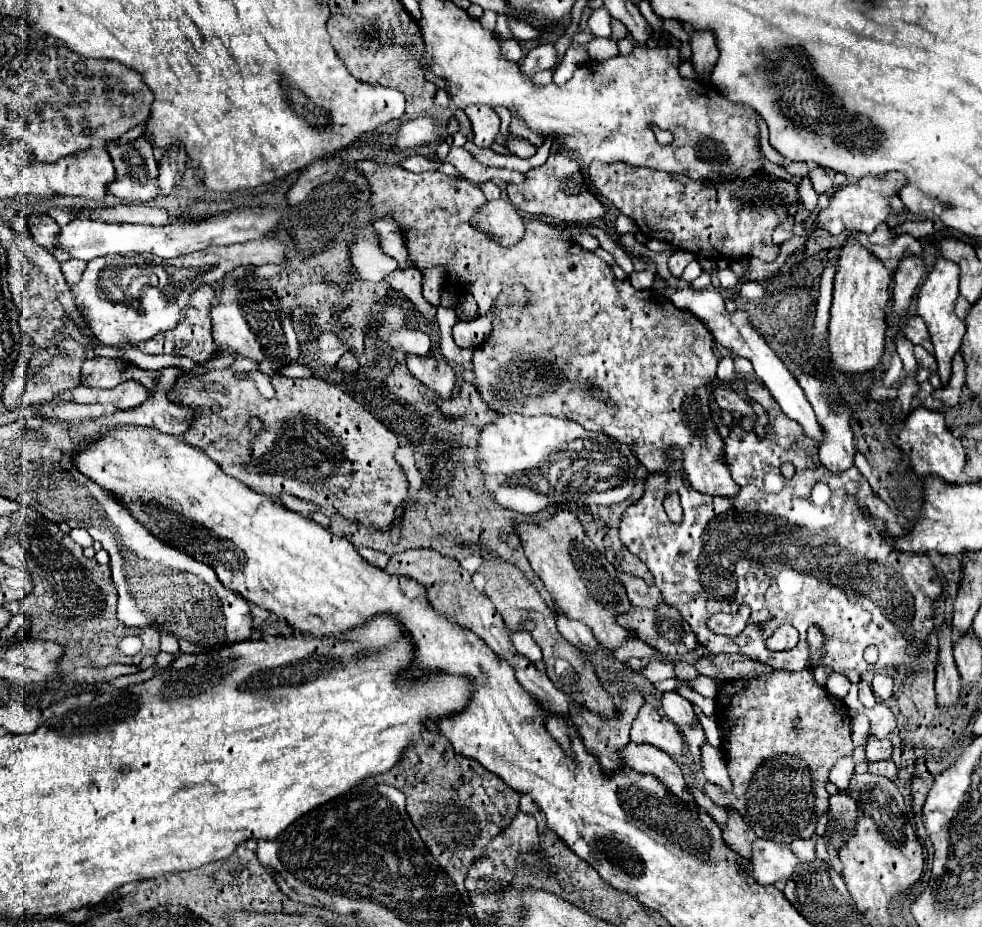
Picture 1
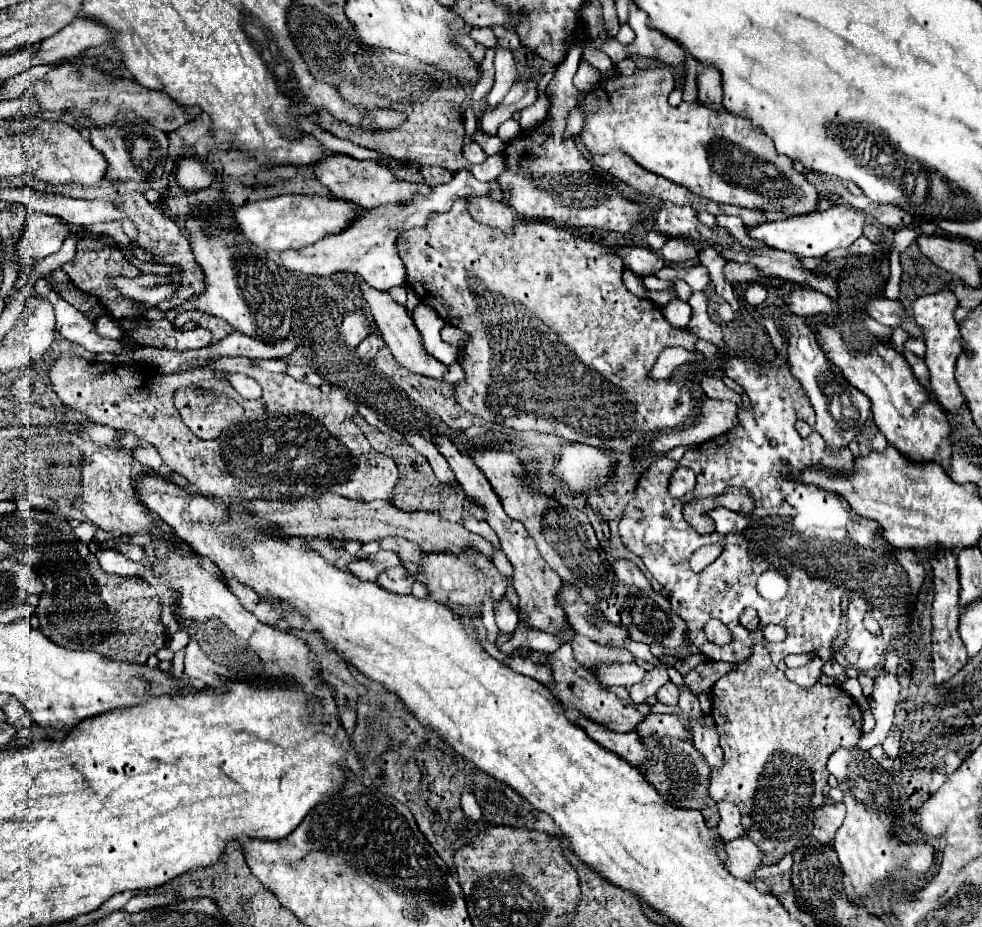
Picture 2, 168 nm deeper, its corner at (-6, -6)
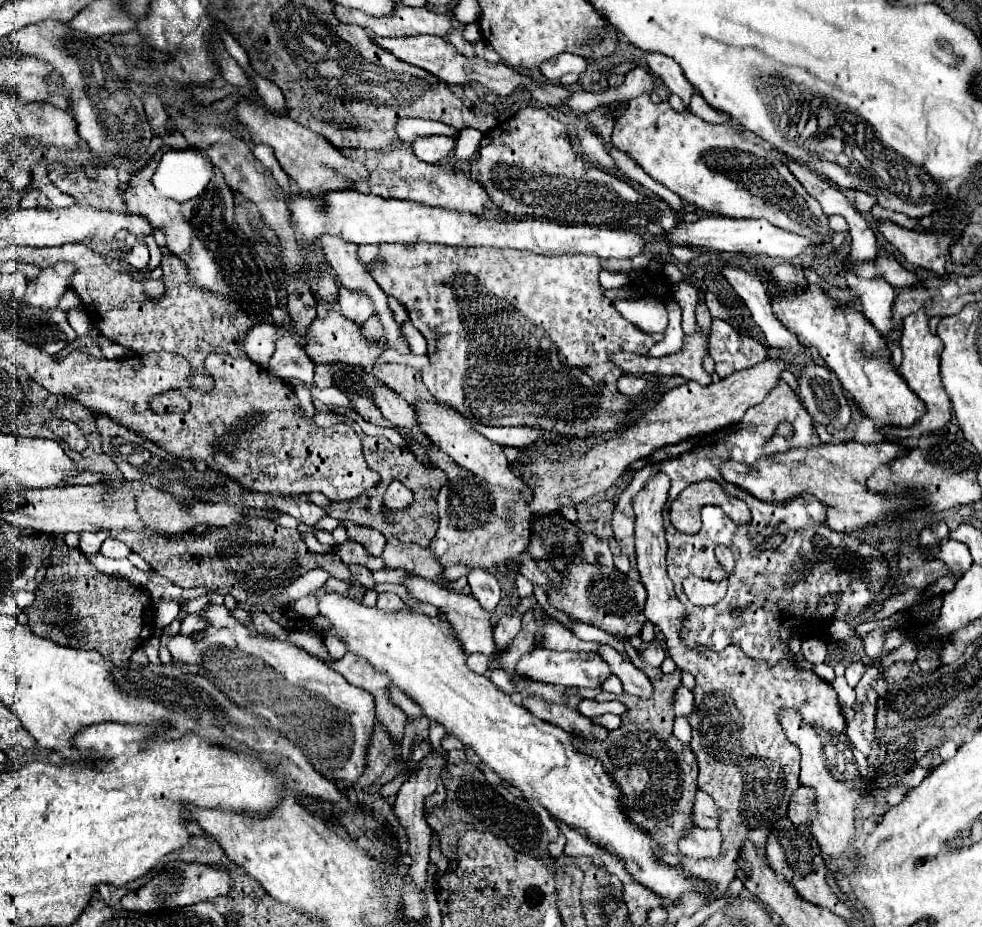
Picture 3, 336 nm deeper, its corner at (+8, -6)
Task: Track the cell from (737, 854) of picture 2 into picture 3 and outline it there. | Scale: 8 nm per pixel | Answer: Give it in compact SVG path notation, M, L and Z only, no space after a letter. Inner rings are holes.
M695 827L679 841L679 851L687 859L717 859L721 855L721 831L705 831Z

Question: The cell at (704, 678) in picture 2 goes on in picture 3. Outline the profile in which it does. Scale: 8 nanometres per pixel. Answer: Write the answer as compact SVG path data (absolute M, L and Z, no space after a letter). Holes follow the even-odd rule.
M675 671L671 675L663 675L661 679L653 681L653 695L649 699L641 699L641 697L633 697L633 695L613 695L603 691L601 695L597 695L597 701L621 701L627 705L627 713L621 717L621 727L617 731L611 731L609 737L605 741L589 741L589 743L581 743L579 751L597 757L599 761L605 763L605 769L609 771L609 775L619 783L625 799L623 805L631 817L633 823L637 823L639 827L645 827L647 831L653 833L653 839L657 839L657 843L661 847L665 847L667 843L679 841L681 835L685 835L685 831L689 831L689 827L693 825L693 795L697 793L697 759L691 751L691 747L683 745L675 735L673 735L673 695L677 691L677 687L681 685L681 671Z

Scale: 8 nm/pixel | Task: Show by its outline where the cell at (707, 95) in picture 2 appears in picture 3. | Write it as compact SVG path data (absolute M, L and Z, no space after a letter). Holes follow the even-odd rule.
M699 93L693 95L693 99L691 99L691 103L689 103L689 111L691 111L693 115L705 119L707 123L713 123L713 125L725 123L725 121L729 119L729 115L725 115L725 113L721 113L721 111L715 111L713 107L709 107L709 105L705 103L705 99L701 99Z

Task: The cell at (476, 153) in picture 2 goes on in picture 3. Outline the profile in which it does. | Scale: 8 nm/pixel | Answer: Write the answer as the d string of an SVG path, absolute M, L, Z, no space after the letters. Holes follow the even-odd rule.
M431 135L431 137L419 137L413 141L413 151L421 161L427 163L439 163L443 161L451 149L455 147L455 141L451 137L441 137L441 135Z

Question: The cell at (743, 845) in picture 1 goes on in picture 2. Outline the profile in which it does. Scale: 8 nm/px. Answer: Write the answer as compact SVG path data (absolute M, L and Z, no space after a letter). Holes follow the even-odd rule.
M719 801L717 809L719 809L719 815L721 815L721 821L717 825L717 835L723 841L731 841L731 839L743 837L745 831L741 827L741 813L739 813L739 809L733 803L729 803L729 801Z

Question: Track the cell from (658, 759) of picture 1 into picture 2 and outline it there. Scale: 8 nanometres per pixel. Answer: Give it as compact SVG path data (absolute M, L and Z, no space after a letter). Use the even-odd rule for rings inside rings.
M577 717L577 719L573 719L573 723L581 729L585 729L587 735L593 741L597 741L601 747L617 753L619 757L623 757L631 765L635 765L635 767L645 767L647 765L647 749L641 745L641 739L635 731L613 733L613 731L607 731L607 729L599 727L597 723L593 723L585 717Z

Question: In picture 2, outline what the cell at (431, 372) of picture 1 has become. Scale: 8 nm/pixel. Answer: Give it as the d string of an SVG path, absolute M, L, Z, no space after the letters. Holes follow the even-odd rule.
M357 277L357 283L359 283L359 291L363 295L363 299L367 301L369 309L371 309L371 315L381 331L381 337L385 339L387 347L391 349L391 353L395 355L395 359L407 367L411 373L421 373L425 377L433 377L433 379L441 379L445 373L447 373L447 367L437 361L435 357L431 357L425 347L423 347L423 339L421 339L421 333L417 331L411 315L407 313L407 309L403 305L399 305L389 291L379 291L379 289L373 289L371 285L367 285L361 277Z

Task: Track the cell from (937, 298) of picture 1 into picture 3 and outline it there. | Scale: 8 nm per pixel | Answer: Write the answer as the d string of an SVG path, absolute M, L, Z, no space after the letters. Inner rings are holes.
M921 307L921 311L911 313L903 319L903 335L901 335L901 349L903 349L903 363L897 369L901 373L901 377L907 381L907 385L911 387L911 391L927 405L927 413L921 417L919 423L915 423L909 429L897 429L897 427L889 427L889 431L885 431L889 437L893 439L907 439L907 437L921 437L927 431L933 429L941 429L943 425L949 423L951 419L951 401L947 397L947 393L943 391L941 385L941 377L939 377L939 355L943 351L943 343L937 337L937 333L929 331L929 315L925 311L925 307Z

